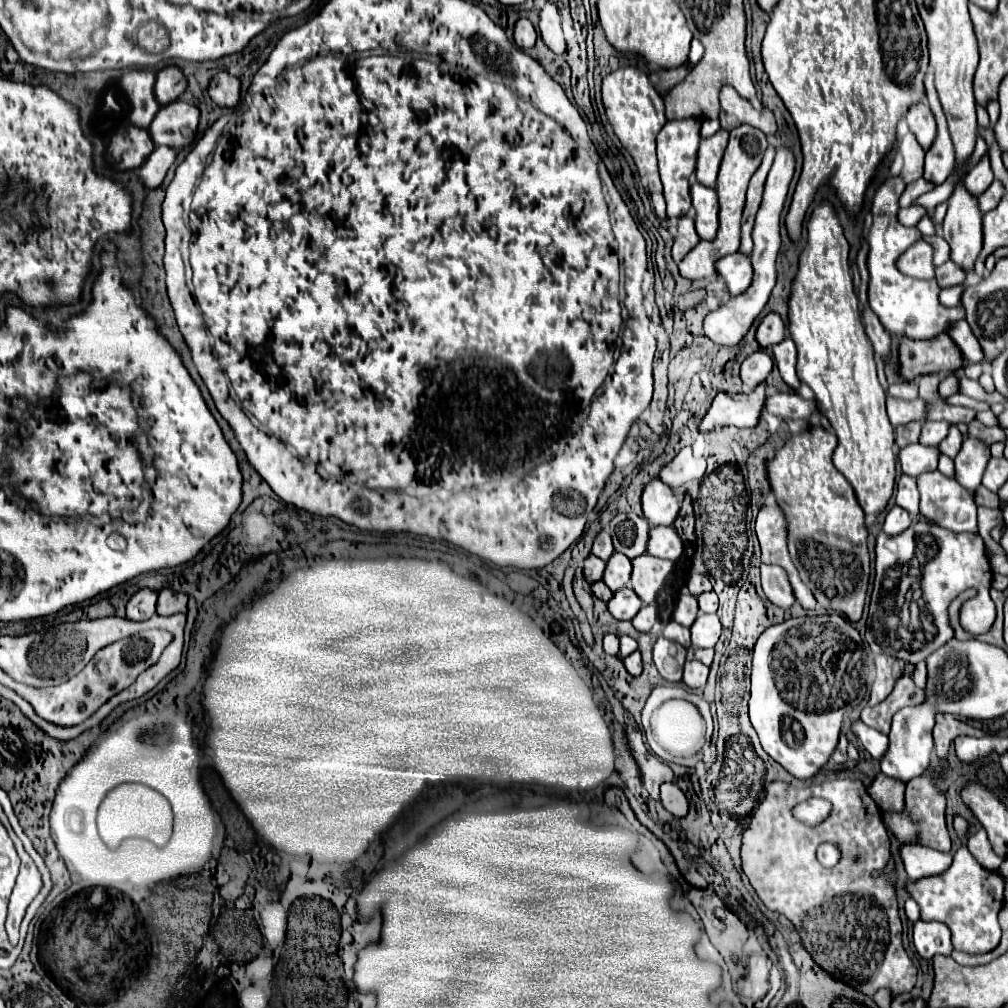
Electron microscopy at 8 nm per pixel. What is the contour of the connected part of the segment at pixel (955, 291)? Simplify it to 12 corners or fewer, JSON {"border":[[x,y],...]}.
{"border":[[962,286],[946,288],[940,292],[940,302],[944,306],[958,304]]}

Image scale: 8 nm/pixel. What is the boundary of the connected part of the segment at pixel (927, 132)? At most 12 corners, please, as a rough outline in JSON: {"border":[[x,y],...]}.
{"border":[[928,104],[910,106],[906,120],[928,150],[936,134]]}

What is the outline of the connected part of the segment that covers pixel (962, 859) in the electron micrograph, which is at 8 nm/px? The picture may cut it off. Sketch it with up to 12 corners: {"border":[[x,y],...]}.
{"border":[[966,846],[906,890],[956,950],[998,946],[1004,882]]}

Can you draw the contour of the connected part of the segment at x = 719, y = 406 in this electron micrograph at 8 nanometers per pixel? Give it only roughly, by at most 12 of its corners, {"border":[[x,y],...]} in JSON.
{"border":[[766,382],[750,394],[720,392],[700,430],[756,426]]}

